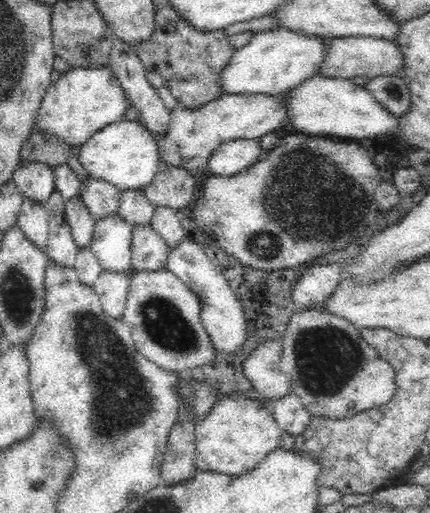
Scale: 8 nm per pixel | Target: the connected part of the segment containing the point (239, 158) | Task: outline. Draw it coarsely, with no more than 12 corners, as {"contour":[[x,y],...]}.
{"contour":[[258,139],[224,142],[208,160],[213,175],[233,176],[255,164]]}

